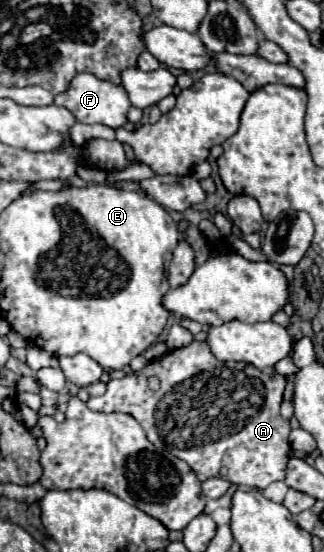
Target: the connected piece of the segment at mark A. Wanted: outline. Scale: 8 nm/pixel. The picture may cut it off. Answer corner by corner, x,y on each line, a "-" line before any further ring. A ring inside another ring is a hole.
192,341
186,347
168,351
164,357
150,361
142,371
130,373
124,379
108,381
108,389
100,397
90,397
88,407
102,413
128,413
132,415
148,435
148,441
158,451
172,453
186,461
200,481
222,477
234,485
246,485
252,489
264,489
274,481
284,481
286,463
292,455
288,435
290,421
280,415
282,393
286,387
284,375
266,375
252,365
228,361
222,363
214,357
206,341
-
148,375
160,379
160,389
148,389

